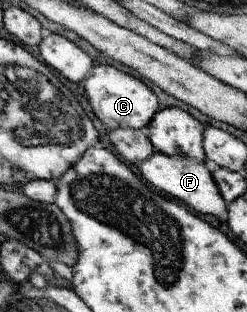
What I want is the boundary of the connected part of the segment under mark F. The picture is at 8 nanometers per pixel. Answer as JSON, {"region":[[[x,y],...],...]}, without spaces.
{"region":[[[154,152],[145,162],[138,165],[139,175],[143,176],[153,188],[163,192],[163,196],[169,196],[173,200],[193,208],[199,214],[214,214],[220,216],[228,211],[228,204],[222,198],[217,188],[210,166],[206,162],[197,162],[193,158],[181,158],[180,155],[169,156]]]}

